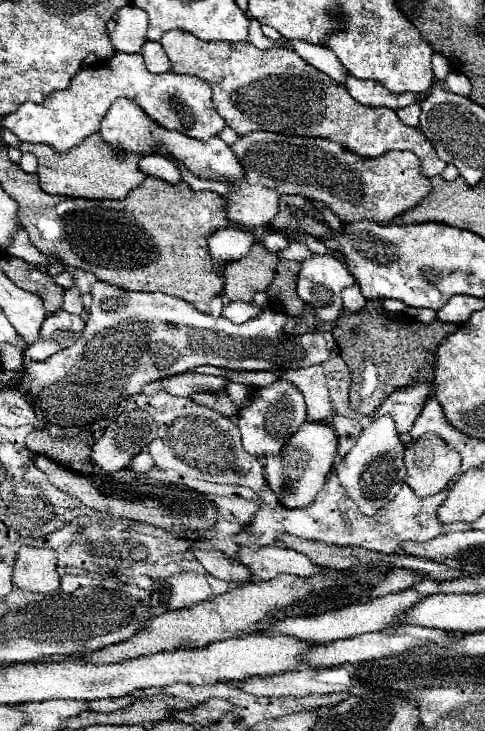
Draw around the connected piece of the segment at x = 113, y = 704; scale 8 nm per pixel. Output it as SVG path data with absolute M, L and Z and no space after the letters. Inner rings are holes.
M134 692L132 696L120 696L120 698L108 698L108 700L92 700L92 702L88 702L88 706L94 712L112 712L112 710L120 710L120 708L128 706L130 702L134 702L140 696L142 696L142 692Z

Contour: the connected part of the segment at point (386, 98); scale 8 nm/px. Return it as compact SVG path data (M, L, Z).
M348 74L348 80L346 80L346 88L356 102L370 106L370 108L384 106L384 108L390 108L390 110L398 110L398 108L410 106L414 102L420 102L418 94L412 94L412 92L390 94L382 84L376 84L376 82L370 82L370 80L362 82L362 80L358 80L350 74Z

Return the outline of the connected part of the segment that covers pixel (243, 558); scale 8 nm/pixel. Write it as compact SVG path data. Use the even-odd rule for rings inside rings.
M262 546L258 550L240 548L238 562L242 562L252 574L262 580L272 580L278 574L296 574L296 576L312 576L322 572L324 568L312 564L300 552L282 548L282 546Z

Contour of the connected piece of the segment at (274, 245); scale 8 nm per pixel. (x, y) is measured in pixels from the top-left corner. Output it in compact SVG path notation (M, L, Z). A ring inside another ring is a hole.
M270 230L264 236L263 244L268 252L278 254L278 252L282 252L282 250L286 250L290 246L290 240L288 240L288 236L282 236L282 233Z

